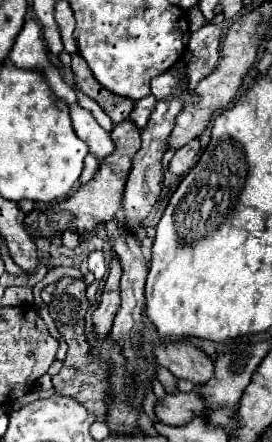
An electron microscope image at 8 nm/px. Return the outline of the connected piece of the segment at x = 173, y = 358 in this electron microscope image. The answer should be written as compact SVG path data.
M170 343L154 347L158 363L172 371L178 379L206 385L214 377L214 361L192 343Z

